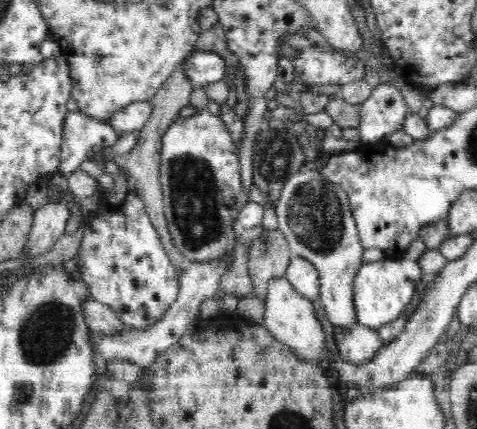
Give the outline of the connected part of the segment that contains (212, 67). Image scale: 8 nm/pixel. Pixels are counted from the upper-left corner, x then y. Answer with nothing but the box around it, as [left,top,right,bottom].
[182,50,226,85]

